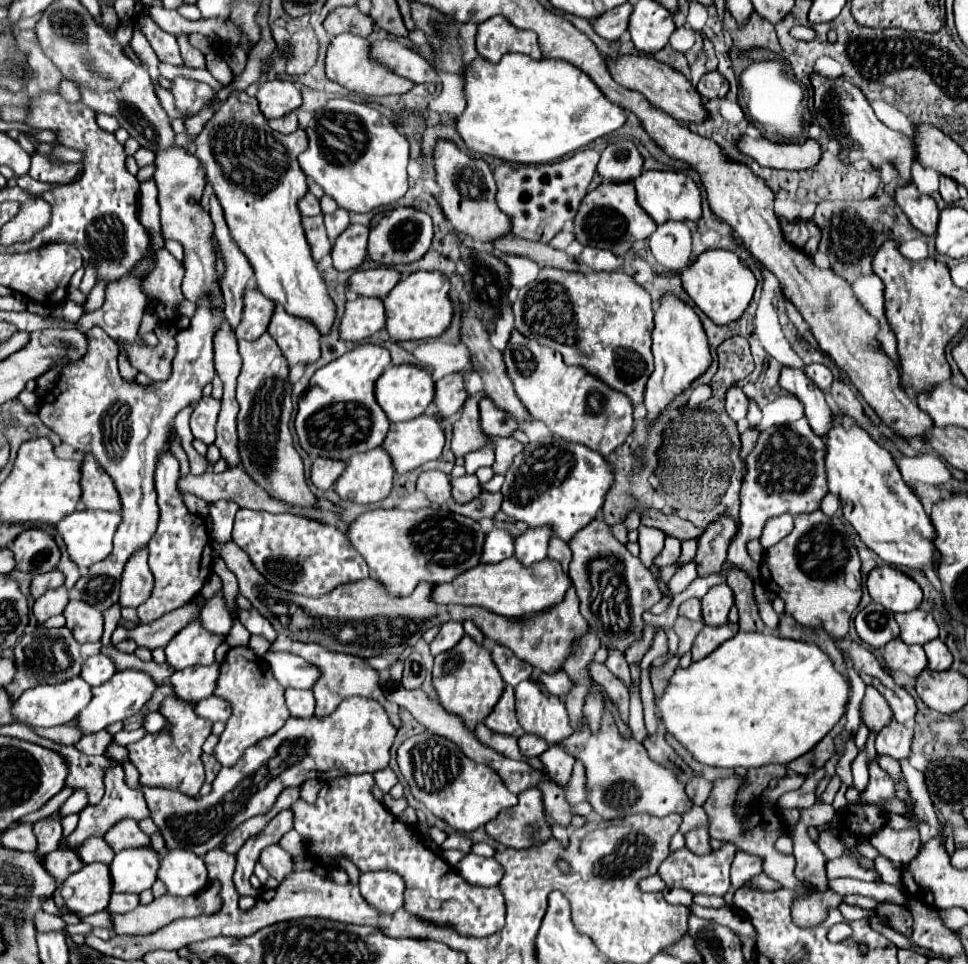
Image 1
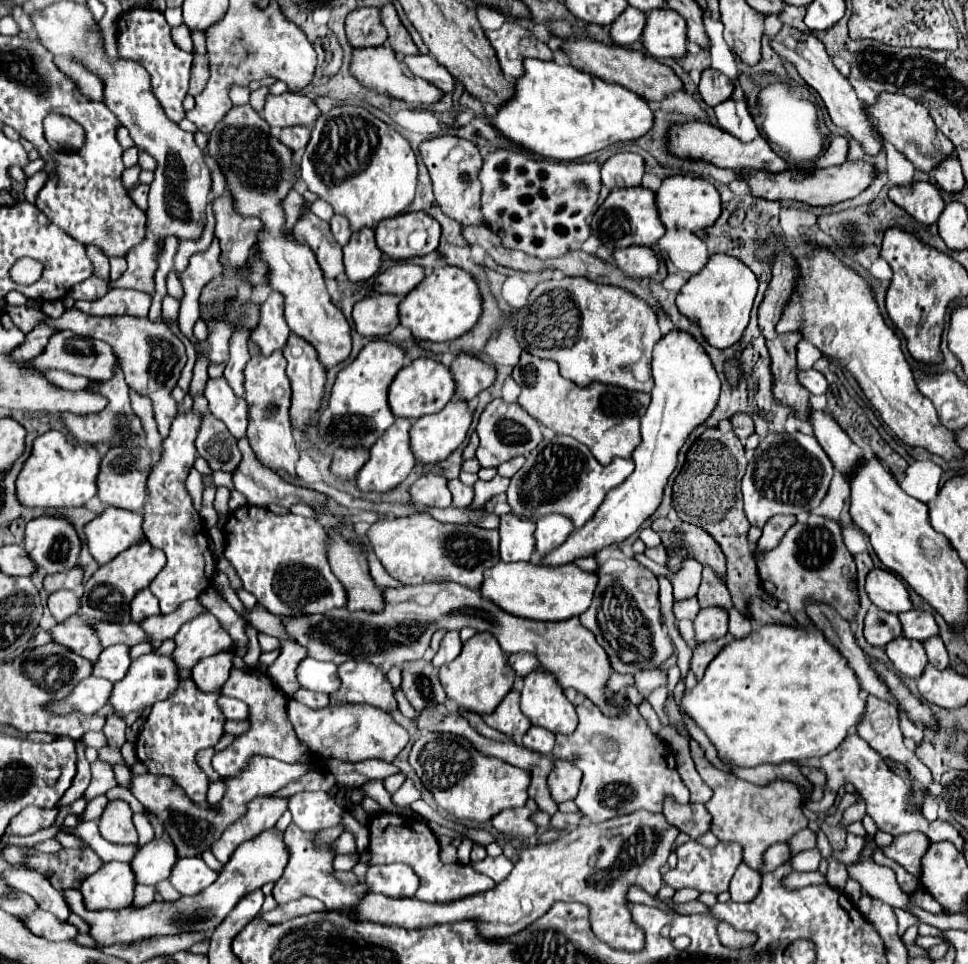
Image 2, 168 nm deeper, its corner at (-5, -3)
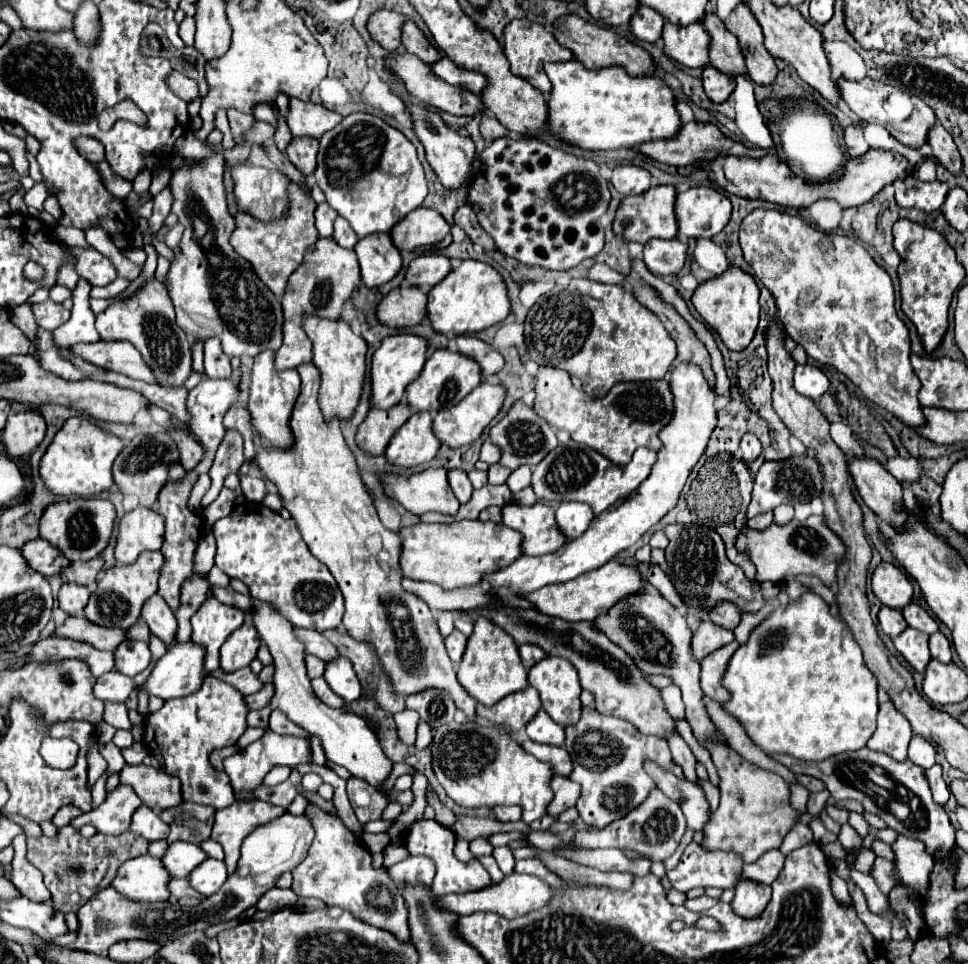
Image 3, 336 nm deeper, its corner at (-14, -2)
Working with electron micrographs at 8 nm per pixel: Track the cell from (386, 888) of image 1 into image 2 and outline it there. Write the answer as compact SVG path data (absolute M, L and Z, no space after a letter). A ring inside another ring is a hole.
M406 864L370 866L366 872L366 886L390 898L412 898L418 888L418 876Z

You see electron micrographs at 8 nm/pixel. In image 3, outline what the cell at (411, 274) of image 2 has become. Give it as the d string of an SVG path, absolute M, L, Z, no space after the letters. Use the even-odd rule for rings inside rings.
M429 253L429 255L421 255L411 261L411 267L409 267L405 279L411 285L421 287L423 291L429 291L441 279L445 279L449 271L451 271L449 257L445 257L441 253Z

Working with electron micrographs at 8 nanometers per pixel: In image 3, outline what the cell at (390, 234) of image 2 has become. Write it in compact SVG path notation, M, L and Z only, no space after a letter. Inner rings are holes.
M419 207L395 225L391 239L397 249L405 251L445 249L451 243L451 227L437 211Z

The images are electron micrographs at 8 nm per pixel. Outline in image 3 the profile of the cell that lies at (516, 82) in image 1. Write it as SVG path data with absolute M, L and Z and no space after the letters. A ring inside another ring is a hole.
M571 59L567 63L547 63L545 73L553 85L549 99L549 131L561 135L565 141L583 149L619 149L633 147L645 141L675 137L681 129L681 119L675 109L673 91L659 77L633 77L623 67L603 67L585 69L579 61Z

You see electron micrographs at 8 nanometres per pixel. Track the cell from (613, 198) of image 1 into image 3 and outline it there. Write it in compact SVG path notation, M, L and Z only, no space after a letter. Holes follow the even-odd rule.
M655 185L639 197L625 197L613 219L613 231L619 239L647 243L651 239L673 239L677 235L677 217L675 217L675 197L677 191L673 185Z

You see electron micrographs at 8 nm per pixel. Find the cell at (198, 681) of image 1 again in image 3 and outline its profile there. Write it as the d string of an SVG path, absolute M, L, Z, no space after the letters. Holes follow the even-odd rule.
M241 625L235 629L221 647L221 669L223 671L237 671L247 667L261 647L259 633L253 625Z

